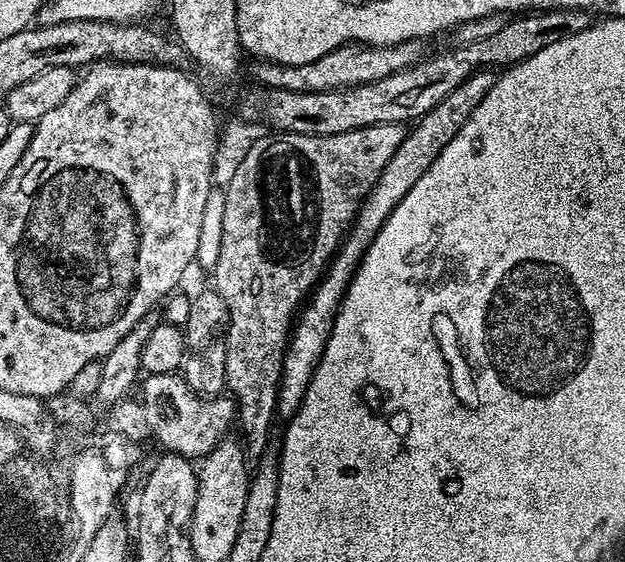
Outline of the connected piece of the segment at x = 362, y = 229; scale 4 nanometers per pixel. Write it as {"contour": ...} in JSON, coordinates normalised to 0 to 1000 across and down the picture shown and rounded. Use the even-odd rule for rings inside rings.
{"contour":[[[768,125],[755,132],[752,139],[741,142],[741,149],[734,149],[734,157],[728,157],[728,164],[722,164],[707,181],[696,185],[690,199],[666,212],[659,226],[662,231],[656,230],[648,240],[645,256],[632,263],[632,278],[626,278],[619,299],[613,299],[606,320],[584,351],[584,361],[565,390],[565,400],[558,404],[558,415],[552,418],[550,431],[533,454],[467,582],[466,600],[461,603],[454,635],[450,639],[450,676],[445,683],[442,735],[450,744],[453,740],[451,746],[467,744],[485,719],[504,655],[514,646],[514,635],[523,619],[523,609],[533,589],[533,571],[546,553],[546,537],[552,530],[552,521],[558,518],[565,493],[571,489],[571,475],[576,473],[578,459],[587,448],[587,441],[600,427],[600,420],[613,406],[626,377],[642,361],[645,349],[651,349],[651,342],[664,335],[664,327],[670,327],[670,313],[677,313],[677,306],[683,306],[683,299],[696,292],[702,270],[709,270],[709,263],[715,263],[715,256],[728,249],[734,228],[747,221],[754,199],[766,192],[773,171],[786,164],[795,142],[797,133],[789,125]]]}

